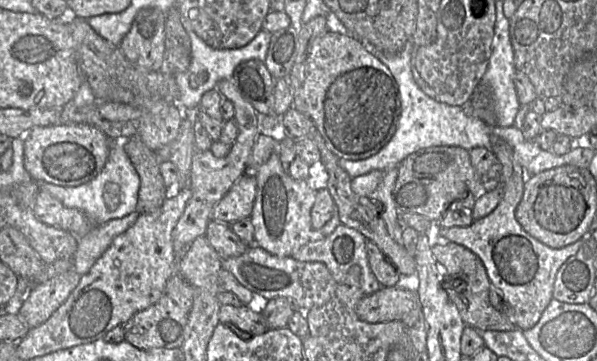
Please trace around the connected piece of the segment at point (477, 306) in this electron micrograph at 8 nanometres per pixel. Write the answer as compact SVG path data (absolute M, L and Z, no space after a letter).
M439 241L432 246L432 253L441 268L441 285L456 305L466 325L475 329L511 331L516 329L513 320L496 309L490 302L493 288L485 266L469 249L450 241Z

